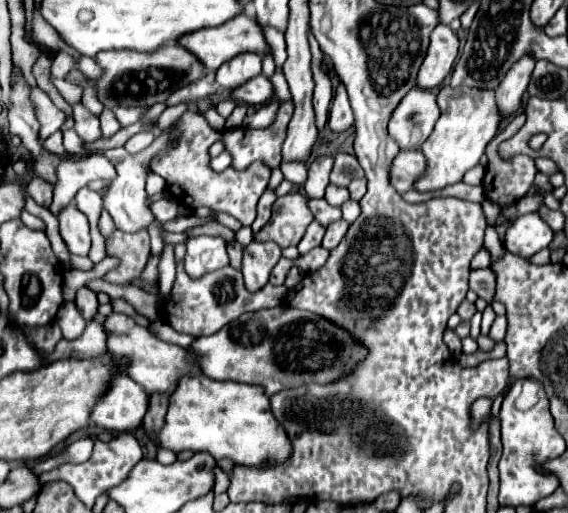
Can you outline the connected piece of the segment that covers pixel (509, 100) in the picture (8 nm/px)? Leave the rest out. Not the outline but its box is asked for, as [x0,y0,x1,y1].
[497,55,535,117]

